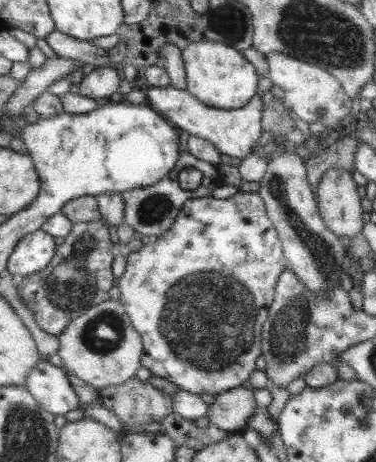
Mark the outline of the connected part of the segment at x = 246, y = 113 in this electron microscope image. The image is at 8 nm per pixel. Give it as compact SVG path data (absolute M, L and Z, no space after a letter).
M173 85L169 87L150 86L146 87L144 92L148 104L155 107L176 127L211 140L224 154L244 160L255 153L255 147L263 137L265 102L261 95L257 94L248 106L226 110L203 103L196 95L193 95L193 92Z

